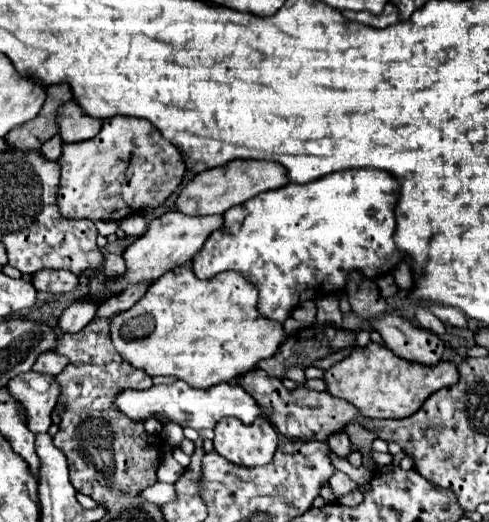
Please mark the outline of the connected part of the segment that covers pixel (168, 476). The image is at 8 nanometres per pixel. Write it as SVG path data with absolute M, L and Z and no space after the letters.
M168 456L168 458L162 460L162 464L160 464L156 476L158 476L158 482L174 484L174 482L182 476L182 472L184 472L184 468L182 468L182 466L172 458L172 456Z

